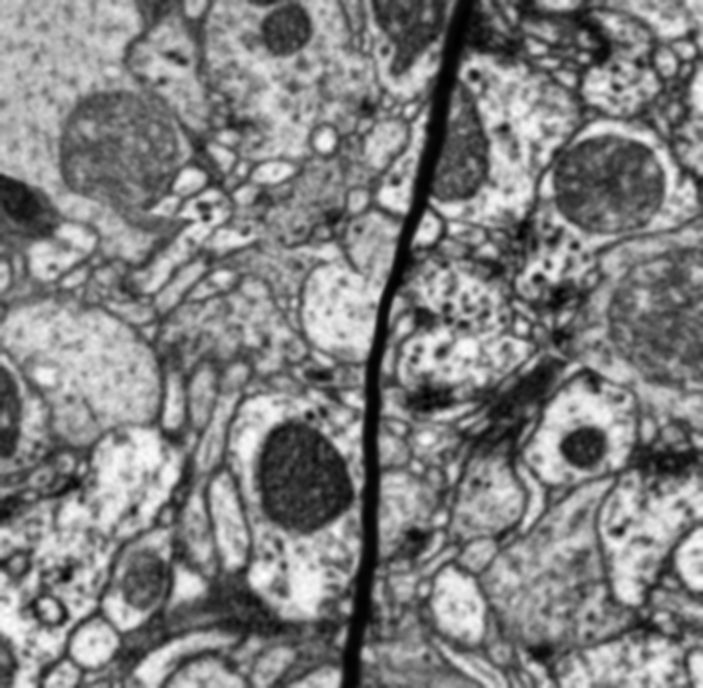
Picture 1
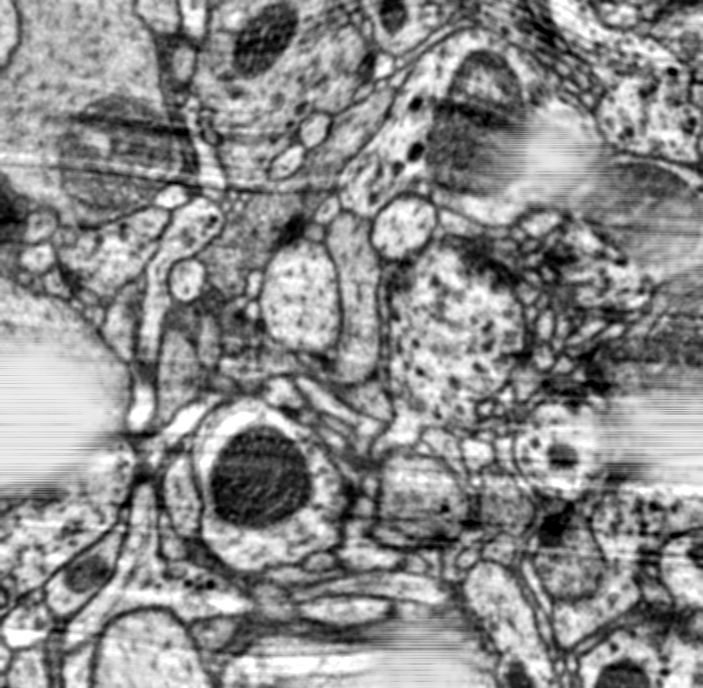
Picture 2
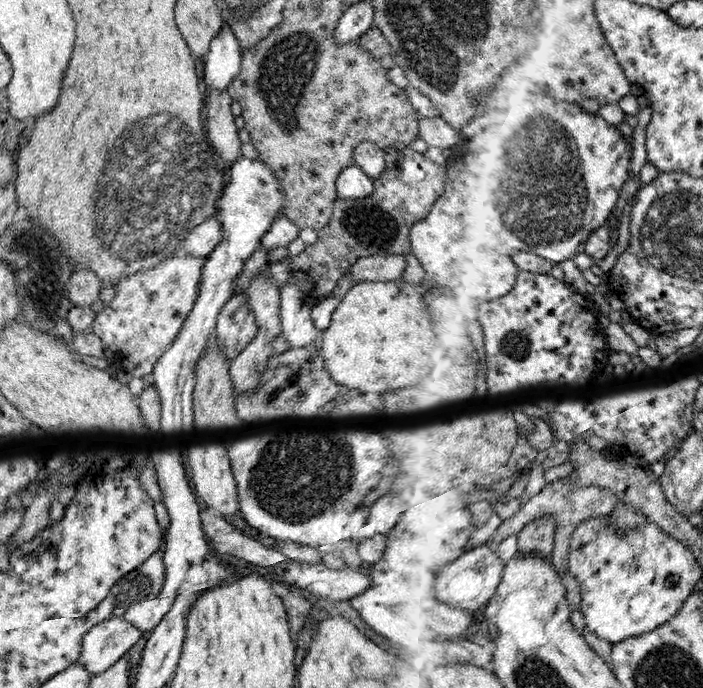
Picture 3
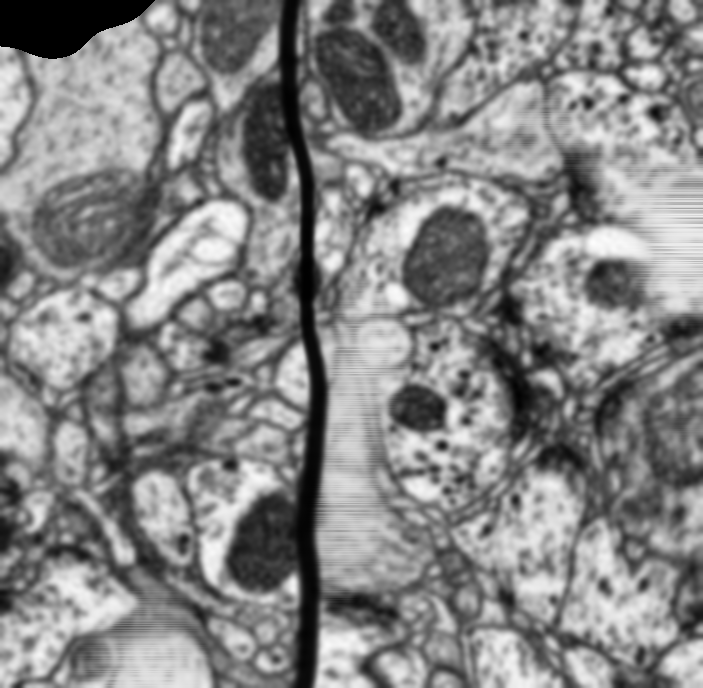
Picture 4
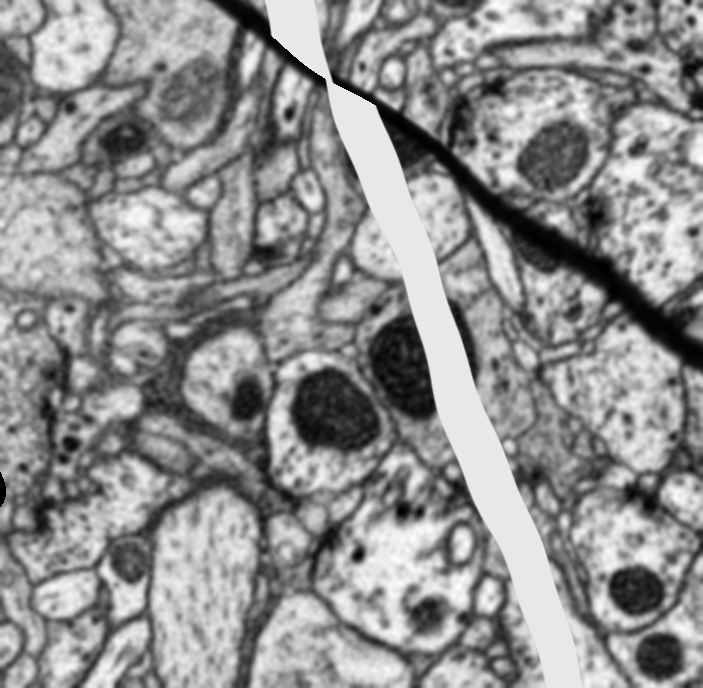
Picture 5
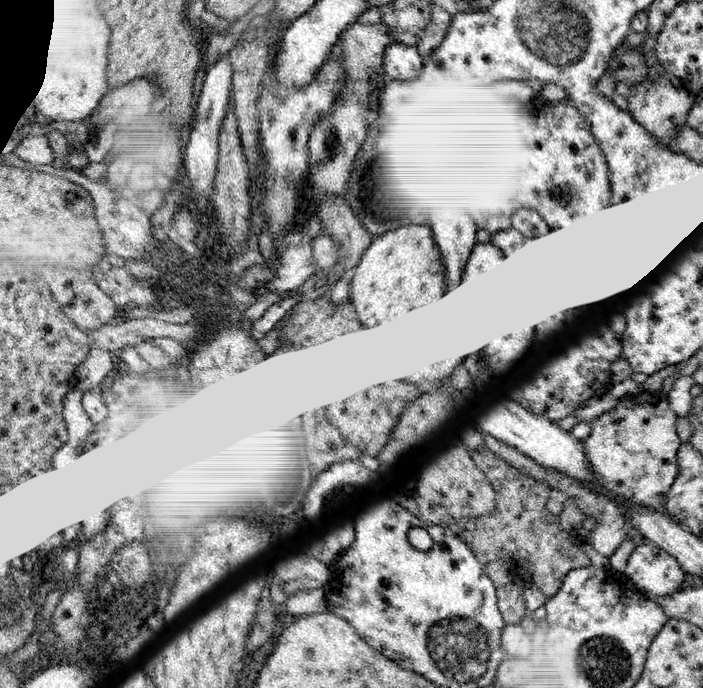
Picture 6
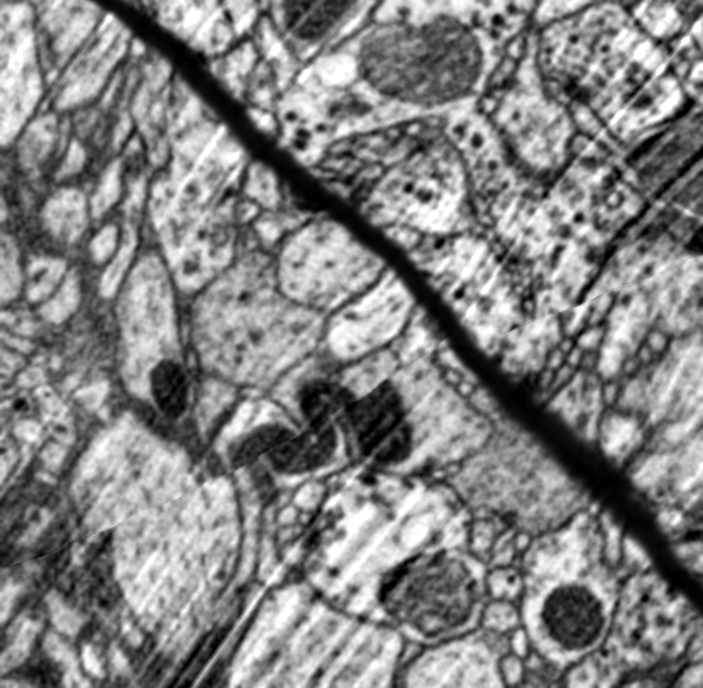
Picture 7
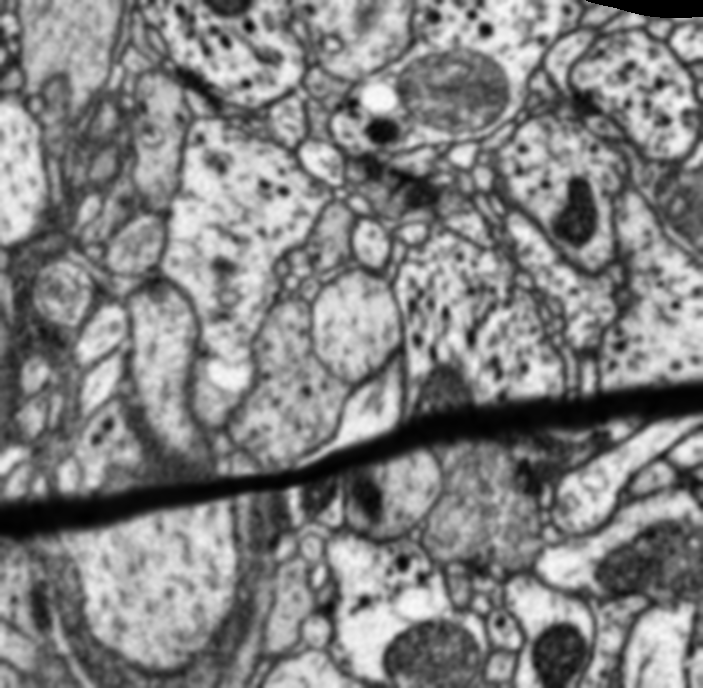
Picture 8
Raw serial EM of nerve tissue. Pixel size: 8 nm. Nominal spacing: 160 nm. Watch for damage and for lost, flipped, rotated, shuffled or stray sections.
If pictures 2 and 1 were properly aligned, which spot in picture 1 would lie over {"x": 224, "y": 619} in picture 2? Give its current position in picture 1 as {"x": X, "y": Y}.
{"x": 271, "y": 640}

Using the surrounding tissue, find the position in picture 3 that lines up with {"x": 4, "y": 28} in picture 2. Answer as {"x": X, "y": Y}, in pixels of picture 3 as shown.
{"x": 54, "y": 29}

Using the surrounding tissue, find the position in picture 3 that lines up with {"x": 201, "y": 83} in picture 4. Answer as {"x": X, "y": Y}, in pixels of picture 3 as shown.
{"x": 222, "y": 40}

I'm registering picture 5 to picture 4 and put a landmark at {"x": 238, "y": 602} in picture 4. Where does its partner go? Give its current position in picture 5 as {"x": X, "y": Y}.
{"x": 295, "y": 491}

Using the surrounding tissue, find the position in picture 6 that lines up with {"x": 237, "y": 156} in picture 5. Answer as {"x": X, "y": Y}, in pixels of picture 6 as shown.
{"x": 222, "y": 183}

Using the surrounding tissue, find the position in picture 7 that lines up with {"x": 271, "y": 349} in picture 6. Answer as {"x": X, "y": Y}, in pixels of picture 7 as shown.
{"x": 189, "y": 337}

